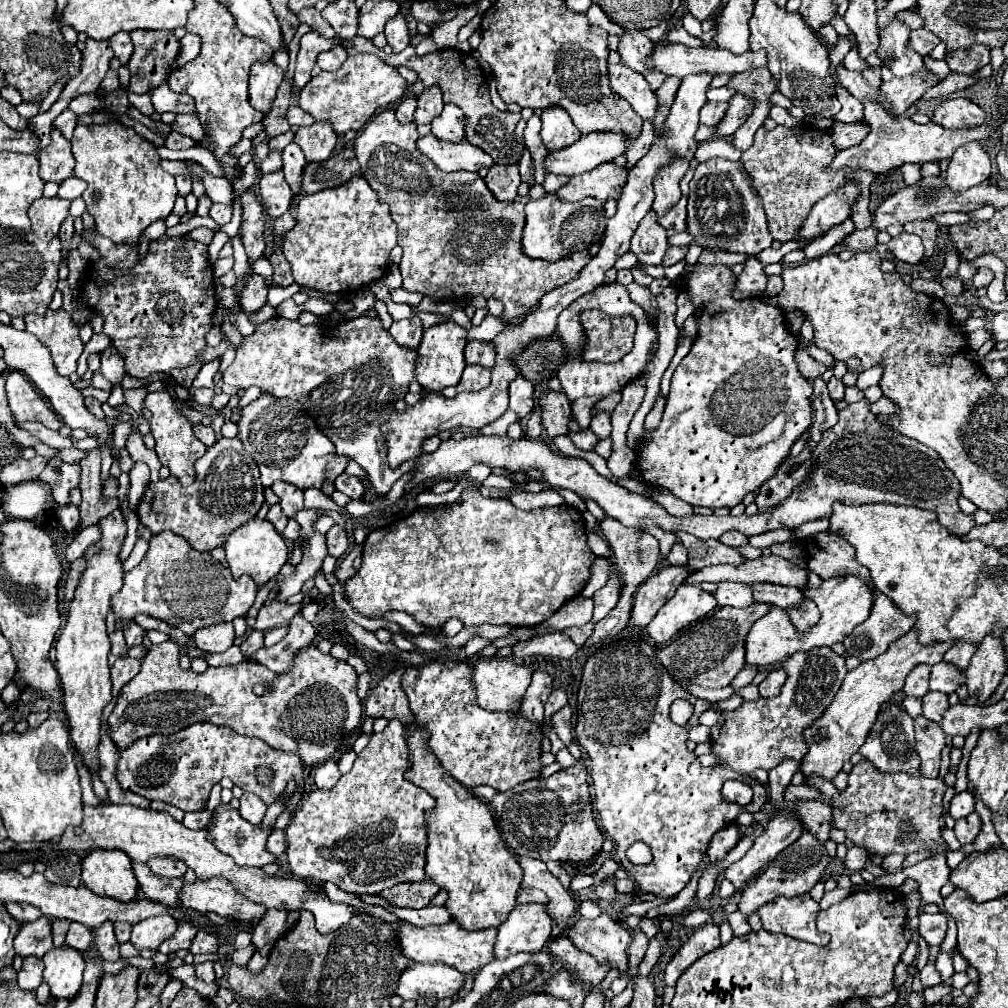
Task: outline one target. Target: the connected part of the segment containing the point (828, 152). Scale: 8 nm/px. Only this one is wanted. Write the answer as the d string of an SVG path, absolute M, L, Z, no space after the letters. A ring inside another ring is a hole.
M777 126L775 130L759 128L753 140L753 146L741 154L741 162L745 170L749 172L755 190L763 198L769 234L773 240L787 242L797 238L801 224L809 216L809 210L813 204L825 194L831 194L841 186L841 182L847 182L847 178L857 178L861 182L861 188L865 194L861 194L857 206L851 210L851 218L857 228L865 228L871 222L869 212L869 186L873 182L873 174L865 174L865 170L853 170L853 174L833 174L827 170L829 162L833 160L833 154L837 148L833 146L831 134L825 130L817 130L813 126L797 126L797 128L783 128Z

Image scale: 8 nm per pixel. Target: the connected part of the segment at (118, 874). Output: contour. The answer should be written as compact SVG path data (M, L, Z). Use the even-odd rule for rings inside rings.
M93 850L83 860L83 882L97 896L129 902L137 896L139 884L131 858L123 850Z

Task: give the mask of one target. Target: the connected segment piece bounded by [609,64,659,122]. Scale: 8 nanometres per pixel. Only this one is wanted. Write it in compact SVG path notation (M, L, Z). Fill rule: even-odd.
M609 64L609 80L613 90L625 98L633 110L647 122L653 122L655 114L657 114L657 94L649 88L649 82L645 80L643 74L629 70L627 66L611 66Z

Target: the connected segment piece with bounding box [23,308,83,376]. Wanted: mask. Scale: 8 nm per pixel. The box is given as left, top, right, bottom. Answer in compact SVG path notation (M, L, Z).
M63 308L51 310L49 314L25 314L25 330L35 334L43 342L57 366L61 376L69 376L77 368L77 358L83 352L83 342L79 338L79 328L73 324L71 314Z

